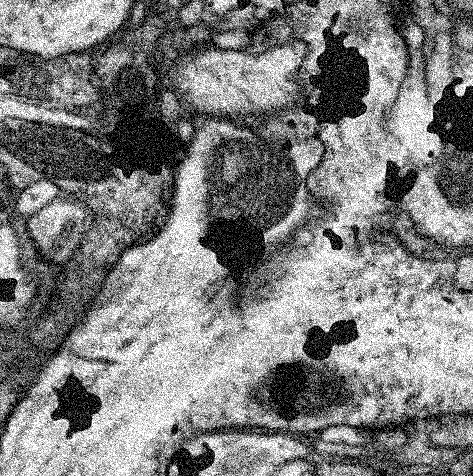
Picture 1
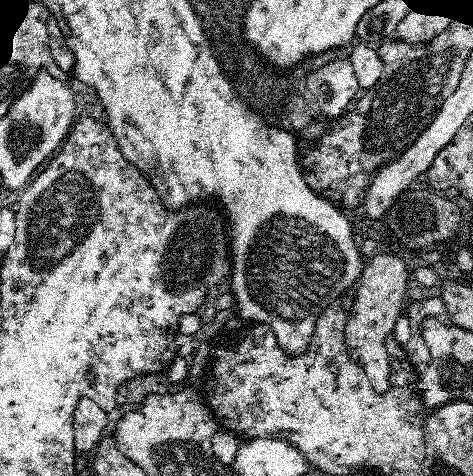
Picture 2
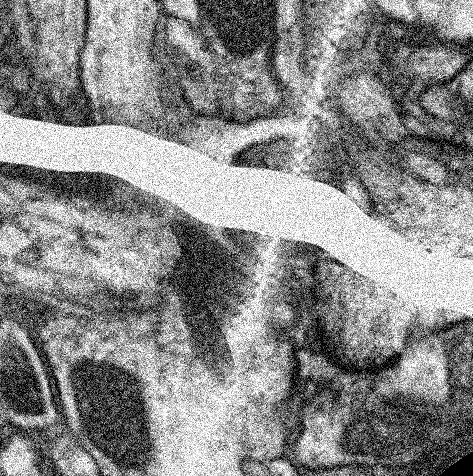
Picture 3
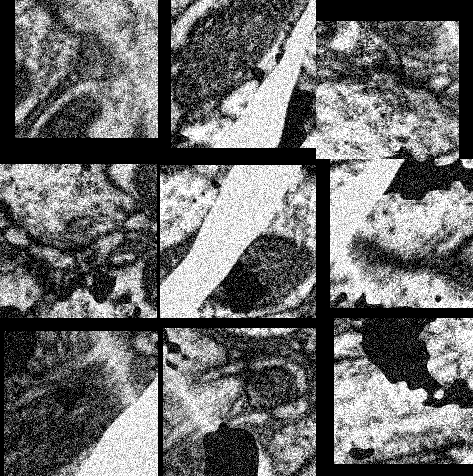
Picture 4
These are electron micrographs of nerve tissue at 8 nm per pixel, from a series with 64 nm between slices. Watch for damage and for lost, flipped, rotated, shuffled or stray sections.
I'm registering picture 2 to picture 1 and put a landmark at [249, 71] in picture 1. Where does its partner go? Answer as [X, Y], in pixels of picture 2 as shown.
[375, 331]

